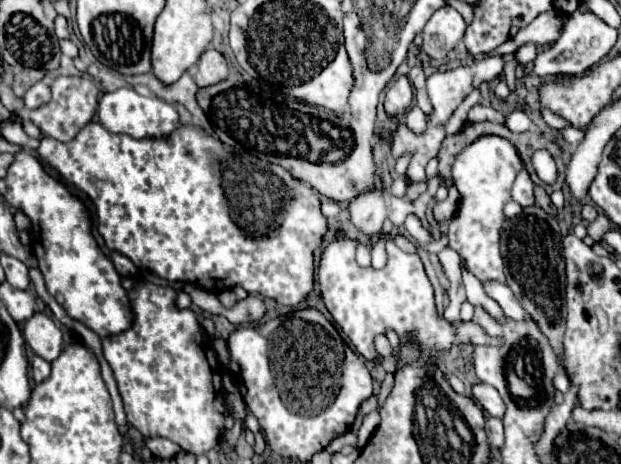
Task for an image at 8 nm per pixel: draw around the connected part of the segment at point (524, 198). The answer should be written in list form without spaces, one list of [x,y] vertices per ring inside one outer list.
[[[521,169],[519,175],[517,175],[517,179],[515,179],[515,185],[513,185],[511,195],[513,195],[513,199],[515,199],[521,207],[529,207],[529,205],[535,203],[533,187],[535,187],[535,185],[533,185],[533,181],[531,181],[527,169]]]

